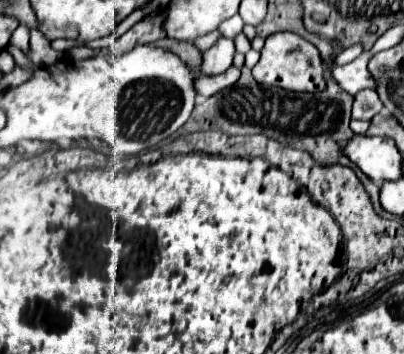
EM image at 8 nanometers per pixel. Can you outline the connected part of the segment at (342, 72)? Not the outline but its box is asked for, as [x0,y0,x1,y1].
[332,51,376,95]

